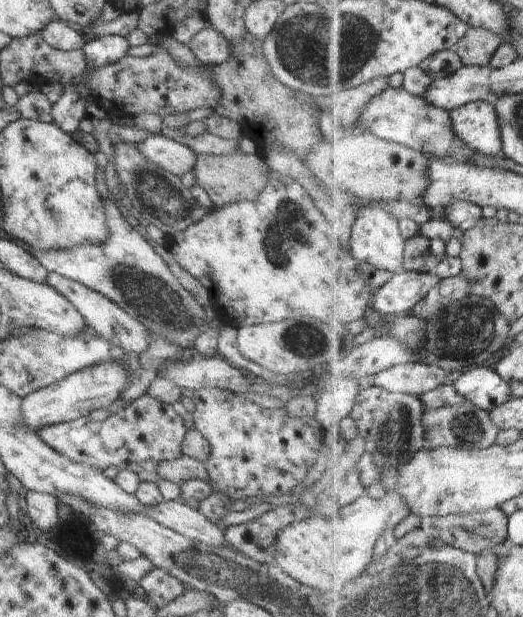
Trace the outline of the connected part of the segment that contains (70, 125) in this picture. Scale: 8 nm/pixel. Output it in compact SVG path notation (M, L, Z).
M78 84L63 86L62 95L52 105L52 123L68 134L73 134L79 130L79 123L83 118L87 117L85 109L89 105L73 89L73 86L78 86Z

